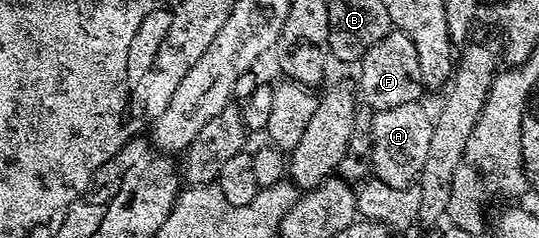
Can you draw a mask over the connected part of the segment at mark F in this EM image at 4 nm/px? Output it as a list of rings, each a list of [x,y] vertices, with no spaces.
[[[395,29],[389,31],[378,45],[374,45],[364,54],[358,64],[360,70],[360,87],[358,99],[369,111],[385,111],[395,109],[397,105],[419,103],[426,95],[422,85],[422,72],[418,66],[418,49],[414,49],[414,41],[406,37],[406,33]]]

